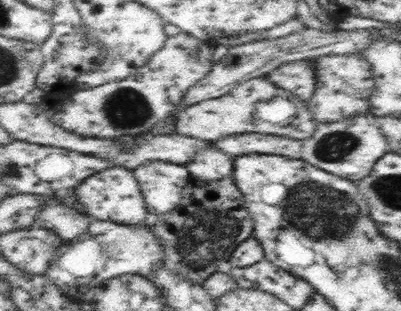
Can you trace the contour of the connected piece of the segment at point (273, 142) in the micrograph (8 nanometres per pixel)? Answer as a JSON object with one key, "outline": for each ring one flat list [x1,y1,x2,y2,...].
{"outline":[[238,134,226,136,218,140,216,146,222,152,242,156,242,154,278,154,302,158,302,142,284,136,268,136,268,134]]}

